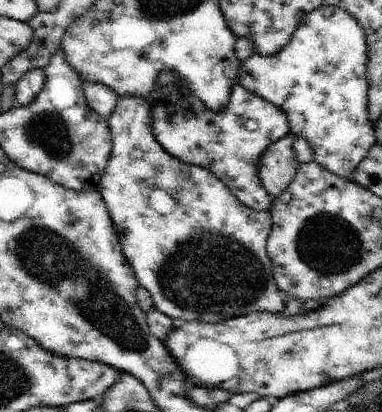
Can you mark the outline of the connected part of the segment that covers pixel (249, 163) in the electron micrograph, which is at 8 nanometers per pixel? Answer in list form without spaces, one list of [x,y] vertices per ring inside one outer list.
[[[238,82],[233,84],[231,100],[221,112],[209,110],[185,84],[174,87],[165,98],[149,103],[157,142],[181,162],[208,168],[241,204],[256,211],[270,211],[276,198],[264,189],[259,178],[259,160],[271,144],[290,131],[285,113]]]

